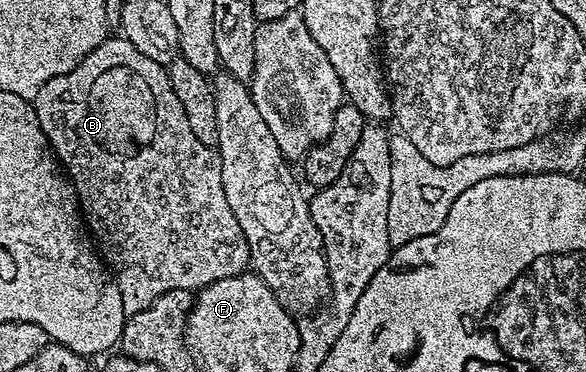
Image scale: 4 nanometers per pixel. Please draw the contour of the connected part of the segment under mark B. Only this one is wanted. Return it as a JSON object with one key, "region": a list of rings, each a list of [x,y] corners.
{"region":[[[108,38],[86,56],[69,74],[61,74],[57,78],[49,78],[41,90],[37,90],[33,101],[37,114],[37,122],[41,122],[41,130],[47,136],[47,143],[55,153],[66,175],[75,186],[75,195],[79,198],[79,206],[85,217],[86,227],[101,253],[102,259],[109,265],[113,273],[115,285],[121,290],[123,311],[128,316],[145,310],[161,294],[169,294],[169,290],[198,290],[208,288],[221,278],[233,278],[237,274],[248,271],[251,263],[249,242],[245,242],[245,234],[241,234],[241,226],[237,226],[237,218],[233,218],[233,210],[229,210],[229,201],[225,199],[225,186],[221,186],[221,162],[215,148],[205,146],[189,130],[189,118],[185,118],[185,110],[181,102],[177,102],[177,94],[173,94],[173,86],[167,77],[167,68],[153,62],[153,58],[145,58],[137,46],[122,38]]]}

